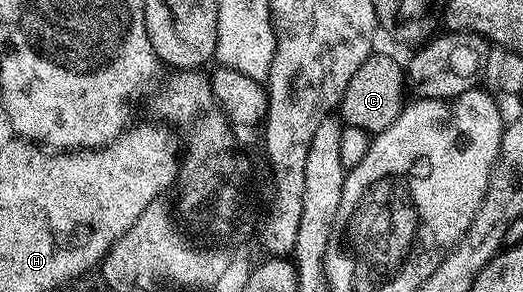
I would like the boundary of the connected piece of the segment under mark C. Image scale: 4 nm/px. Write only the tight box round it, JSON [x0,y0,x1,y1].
[339,51,407,135]

